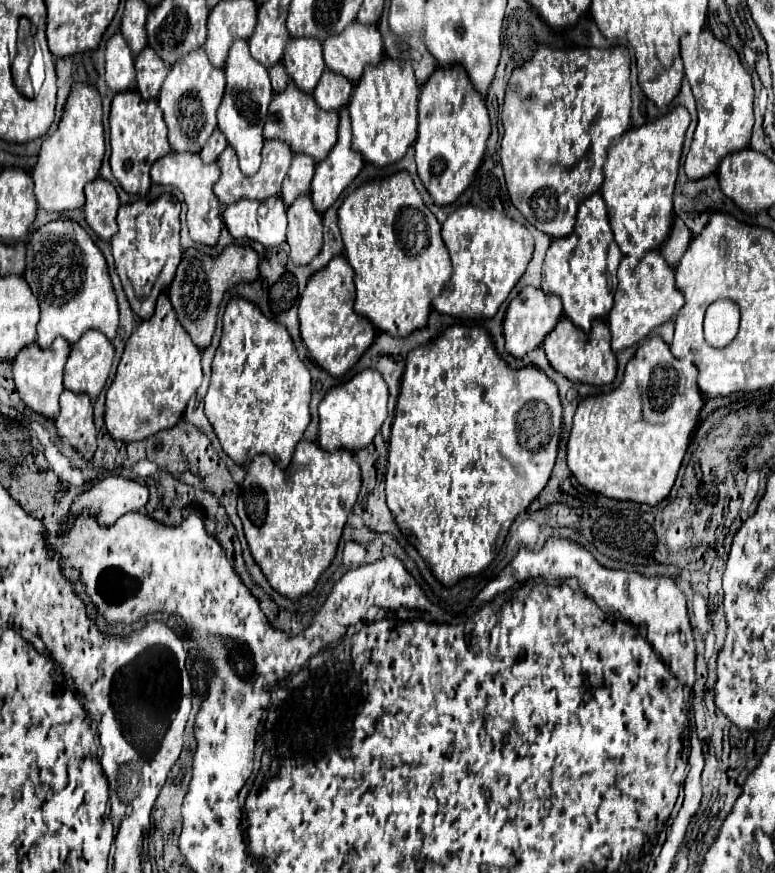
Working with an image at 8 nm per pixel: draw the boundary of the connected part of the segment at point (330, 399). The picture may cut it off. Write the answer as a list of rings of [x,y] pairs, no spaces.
[[[366,368],[358,372],[352,380],[330,388],[318,408],[320,412],[320,434],[318,434],[320,448],[324,448],[326,452],[334,452],[334,450],[356,452],[372,444],[374,436],[378,434],[380,426],[384,424],[388,416],[386,400],[388,400],[386,382],[382,374],[376,372],[374,368]]]

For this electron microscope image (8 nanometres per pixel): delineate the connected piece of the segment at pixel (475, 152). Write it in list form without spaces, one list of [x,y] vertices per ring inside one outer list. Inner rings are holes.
[[[460,66],[436,68],[422,86],[418,98],[418,124],[418,140],[414,144],[418,176],[434,204],[452,204],[472,182],[492,130],[484,98],[472,88]]]

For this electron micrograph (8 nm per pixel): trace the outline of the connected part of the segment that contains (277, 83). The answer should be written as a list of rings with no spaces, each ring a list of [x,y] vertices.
[[[276,64],[274,68],[270,68],[270,80],[272,80],[272,90],[274,90],[276,94],[286,88],[288,76],[286,76],[286,70],[282,68],[282,64]]]

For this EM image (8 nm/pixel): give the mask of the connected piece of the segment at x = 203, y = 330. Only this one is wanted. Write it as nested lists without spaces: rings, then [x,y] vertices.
[[[230,244],[224,248],[224,252],[218,258],[212,258],[196,248],[184,252],[176,278],[168,288],[168,298],[176,310],[178,322],[184,326],[184,330],[190,334],[192,342],[198,348],[204,350],[206,346],[210,346],[216,328],[216,316],[226,290],[240,282],[254,282],[258,276],[260,276],[258,254],[250,246]]]

